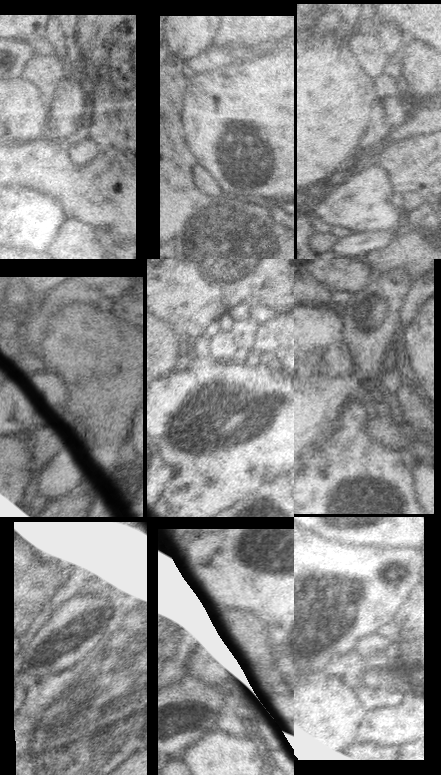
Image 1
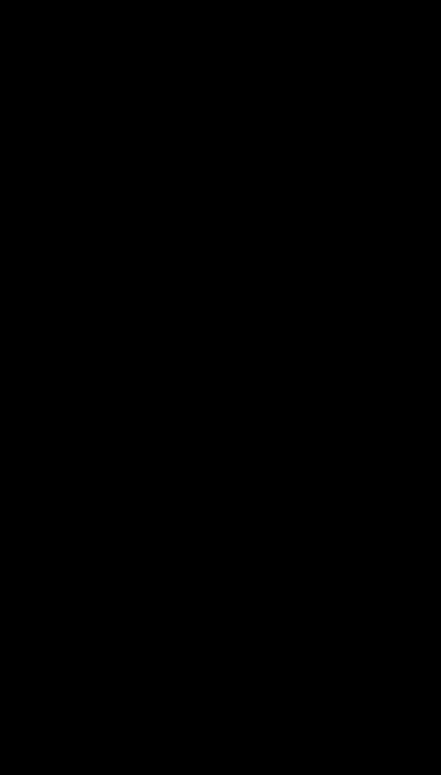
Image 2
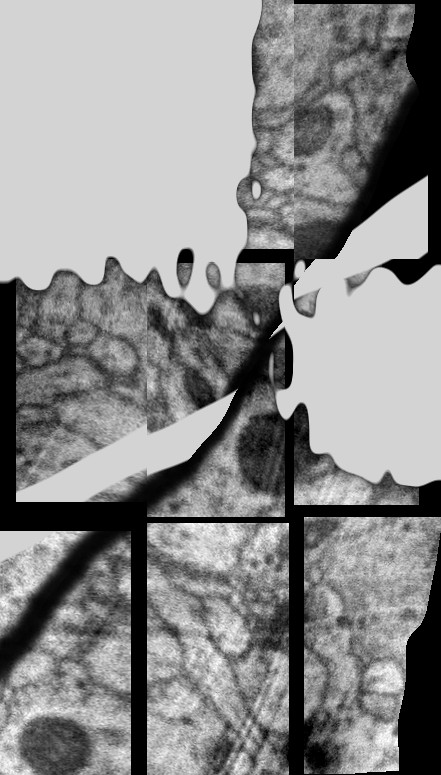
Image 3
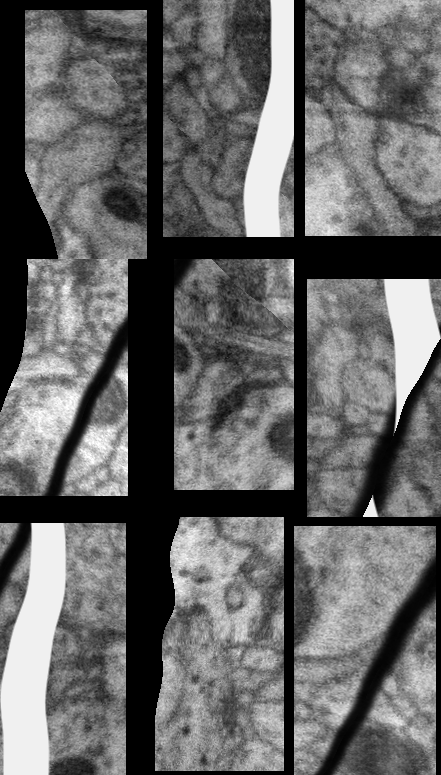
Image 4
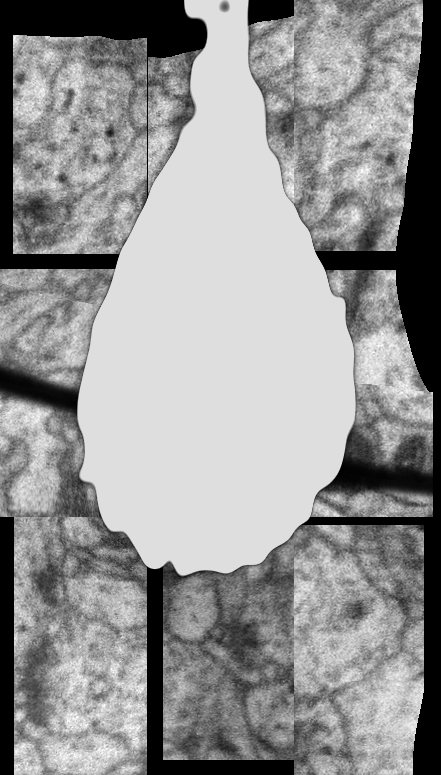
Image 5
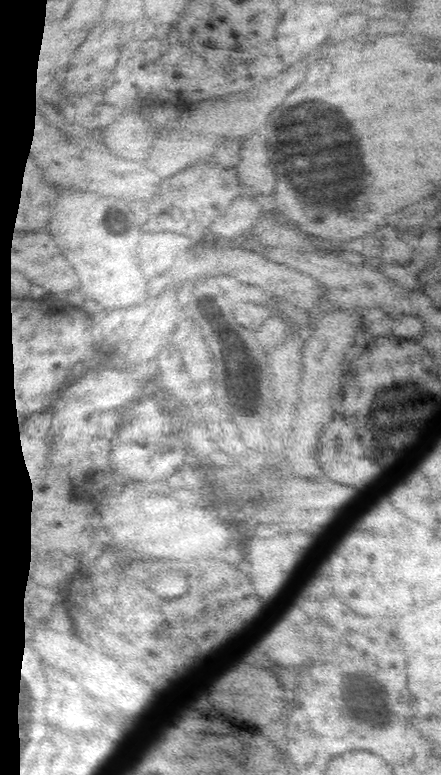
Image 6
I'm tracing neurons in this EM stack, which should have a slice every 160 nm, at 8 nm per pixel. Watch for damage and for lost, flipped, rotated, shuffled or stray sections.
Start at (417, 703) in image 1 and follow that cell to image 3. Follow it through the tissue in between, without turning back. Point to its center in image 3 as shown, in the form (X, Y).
(386, 677)

